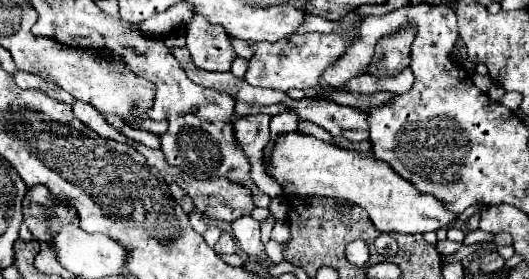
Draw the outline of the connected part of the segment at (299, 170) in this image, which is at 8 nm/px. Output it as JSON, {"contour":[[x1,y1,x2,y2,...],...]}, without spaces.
{"contour":[[283,133,273,141,269,159,263,157,265,173,275,177,283,187,283,195,301,197,331,197,347,201,365,209,381,231,399,233,425,233,447,227,455,221,455,213,449,213,443,203,431,195,419,193,409,181,401,179,385,161,379,161,373,151,351,151,331,143,319,141,313,135]]}

